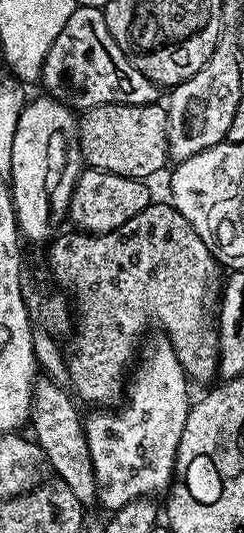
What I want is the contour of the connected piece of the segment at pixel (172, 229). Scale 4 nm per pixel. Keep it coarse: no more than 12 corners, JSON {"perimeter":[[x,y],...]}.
{"perimeter":[[168,201],[58,233],[67,380],[112,403],[157,318],[194,383],[218,377],[219,263]]}

